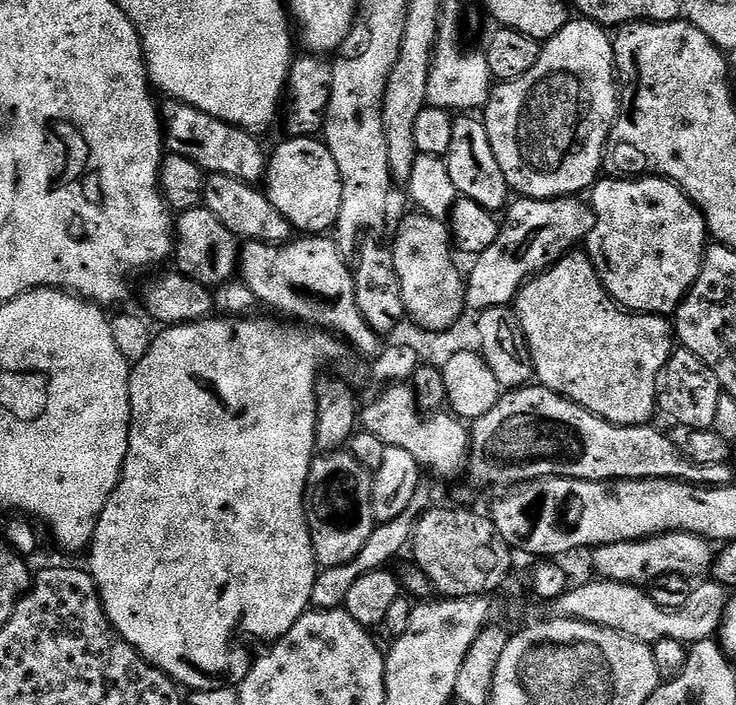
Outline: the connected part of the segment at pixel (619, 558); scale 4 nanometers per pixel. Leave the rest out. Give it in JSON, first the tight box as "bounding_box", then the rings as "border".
{"bounding_box":[591,532,714,586],"border":[[[668,532],[665,536],[651,536],[645,540],[631,540],[607,544],[591,553],[595,575],[605,580],[617,580],[623,584],[650,586],[662,574],[682,574],[689,578],[700,578],[709,571],[714,559],[714,548],[702,536],[692,532]]]}

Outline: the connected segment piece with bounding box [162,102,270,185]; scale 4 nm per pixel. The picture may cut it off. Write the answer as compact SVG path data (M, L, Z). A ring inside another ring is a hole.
M179 102L163 105L162 127L167 151L182 154L182 158L190 158L190 162L204 169L205 173L226 174L254 185L259 185L265 179L269 153L264 153L263 146L256 141L259 139L245 128L227 124L194 106Z

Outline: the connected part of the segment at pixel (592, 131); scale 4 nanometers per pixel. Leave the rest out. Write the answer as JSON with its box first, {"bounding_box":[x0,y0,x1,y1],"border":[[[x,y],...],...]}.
{"bounding_box":[482,19,620,200],"border":[[[569,19],[568,24],[562,26],[553,37],[543,41],[538,62],[534,62],[534,70],[526,70],[526,74],[522,74],[522,78],[505,80],[499,86],[492,88],[491,96],[482,109],[482,119],[490,134],[490,146],[494,146],[494,158],[498,158],[498,166],[502,166],[502,174],[506,174],[506,182],[513,193],[529,200],[557,200],[559,196],[587,193],[601,175],[604,149],[608,147],[608,135],[611,134],[620,111],[616,55],[612,49],[613,37],[609,33],[607,36],[604,32],[607,32],[605,25],[595,24],[593,20]]]}

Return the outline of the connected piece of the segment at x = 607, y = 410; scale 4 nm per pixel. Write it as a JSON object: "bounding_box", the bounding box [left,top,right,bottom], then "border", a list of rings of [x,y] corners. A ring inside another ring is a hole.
{"bounding_box":[514,254,674,426],"border":[[[569,254],[567,256],[563,256],[558,263],[553,264],[552,267],[547,268],[545,272],[540,273],[539,276],[532,277],[531,280],[528,281],[527,284],[521,288],[518,295],[516,295],[516,299],[514,301],[514,311],[516,316],[520,319],[520,325],[522,326],[522,330],[524,331],[524,337],[526,338],[526,342],[528,343],[528,349],[530,350],[530,354],[532,355],[532,370],[535,376],[535,379],[539,381],[543,387],[550,389],[552,392],[556,392],[559,396],[564,396],[568,400],[574,401],[578,406],[582,406],[586,410],[590,410],[596,416],[601,416],[603,420],[606,422],[610,422],[611,424],[617,424],[618,426],[638,426],[639,424],[649,423],[653,418],[652,415],[657,415],[658,405],[656,403],[656,387],[658,386],[658,378],[662,374],[662,370],[666,366],[666,362],[670,357],[672,357],[672,353],[674,351],[674,328],[671,323],[665,317],[662,316],[646,316],[639,312],[630,312],[620,307],[619,304],[613,300],[611,294],[607,292],[606,289],[602,286],[602,282],[598,278],[598,274],[596,273],[596,267],[592,264],[592,261],[588,259],[587,255],[580,254],[580,256],[576,256],[577,254]]]}

